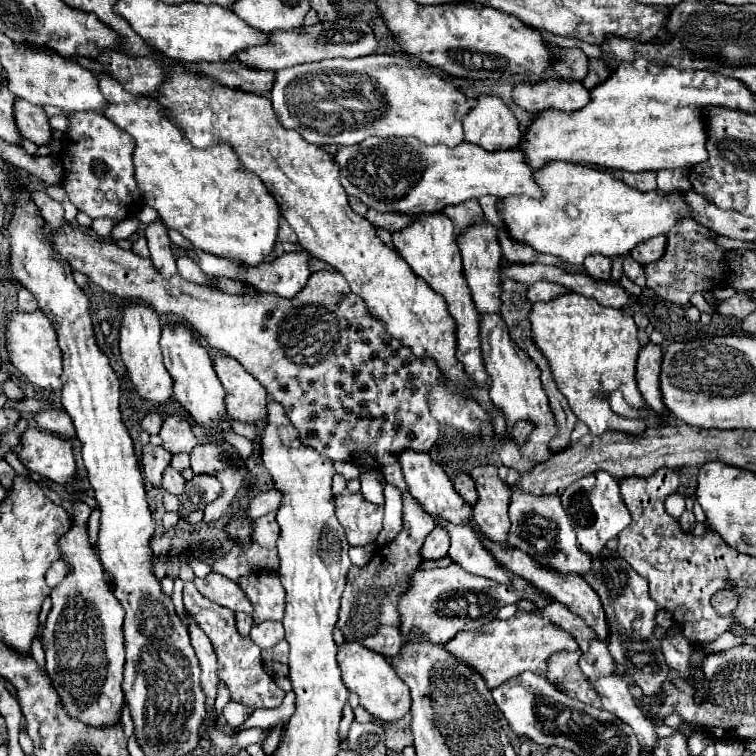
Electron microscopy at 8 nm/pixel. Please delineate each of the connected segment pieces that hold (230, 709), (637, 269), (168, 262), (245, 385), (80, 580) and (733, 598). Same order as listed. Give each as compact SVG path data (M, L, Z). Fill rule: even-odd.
M229 701L223 709L223 717L225 721L231 725L231 727L239 727L243 725L253 713L253 707L245 707L241 703L235 703L235 701Z
M631 257L625 259L625 263L623 263L623 273L625 273L633 283L637 283L639 287L645 287L645 271L643 271L643 267L641 267L637 261L633 261Z
M157 219L145 227L145 239L147 239L149 251L151 251L151 261L157 267L157 271L163 277L175 275L177 267L175 267L175 257L171 251L171 239L169 239L167 227L161 223L161 219Z
M215 353L213 367L225 389L227 415L245 423L263 421L267 413L265 387L225 353Z
M83 501L73 503L73 507L71 529L59 541L63 559L71 565L71 573L51 591L53 609L47 617L41 643L47 659L47 673L63 699L65 711L93 727L101 727L113 725L121 717L121 679L125 665L121 623L125 613L111 587L107 587L105 571L87 541L87 519L91 509Z
M723 589L723 591L717 591L715 597L713 597L713 607L719 615L727 615L731 613L735 607L737 607L737 595L735 595L735 589Z

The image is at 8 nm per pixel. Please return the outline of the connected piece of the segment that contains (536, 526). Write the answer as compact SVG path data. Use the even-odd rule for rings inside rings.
M511 469L507 475L507 483L513 487L511 503L509 503L509 543L513 547L527 551L537 563L557 569L561 573L585 573L591 569L591 557L583 553L577 545L577 537L573 531L573 525L569 523L569 517L565 515L561 501L557 495L531 495L527 491L515 489L519 475Z

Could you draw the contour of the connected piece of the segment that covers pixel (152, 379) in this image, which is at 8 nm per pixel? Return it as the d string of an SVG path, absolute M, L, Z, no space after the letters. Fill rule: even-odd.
M121 305L119 313L121 313L121 325L119 325L121 359L127 367L127 373L137 393L147 401L155 401L155 403L169 401L173 393L173 379L163 365L163 355L159 347L161 323L157 313L149 305Z

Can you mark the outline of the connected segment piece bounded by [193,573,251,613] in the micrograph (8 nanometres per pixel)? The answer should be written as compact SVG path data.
M209 573L207 577L195 579L193 583L199 589L199 593L205 595L207 599L211 599L213 603L229 607L233 611L251 613L249 599L243 595L243 591L239 589L239 585L235 581L231 581L223 575L217 575L217 573Z

